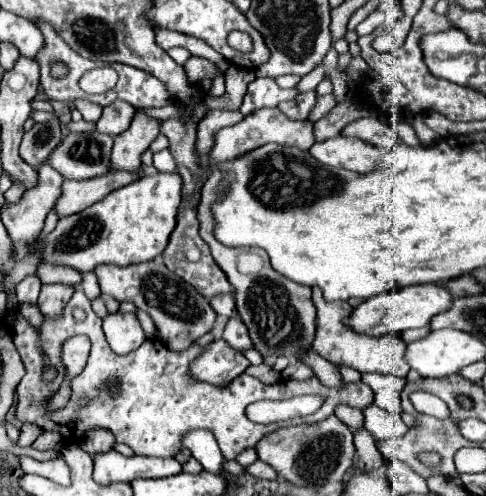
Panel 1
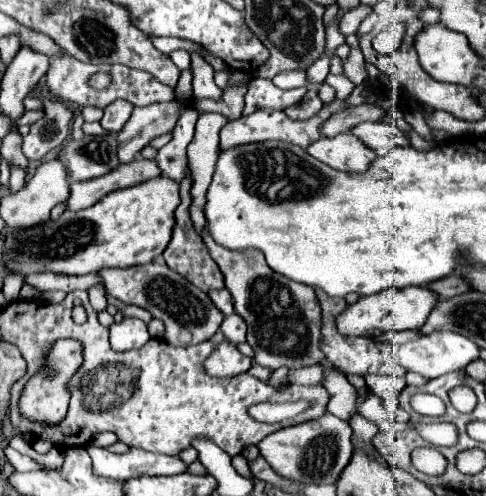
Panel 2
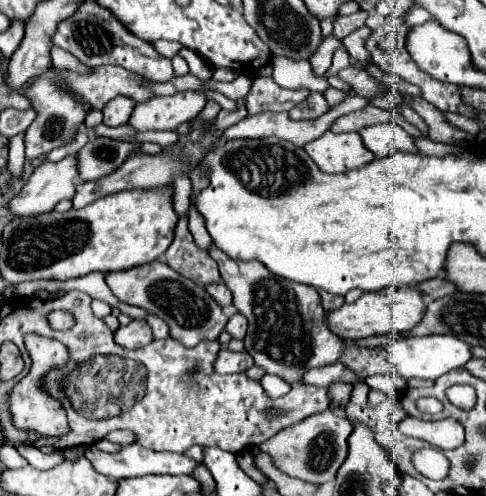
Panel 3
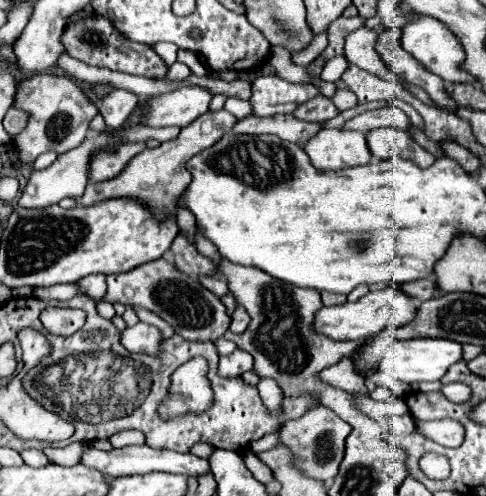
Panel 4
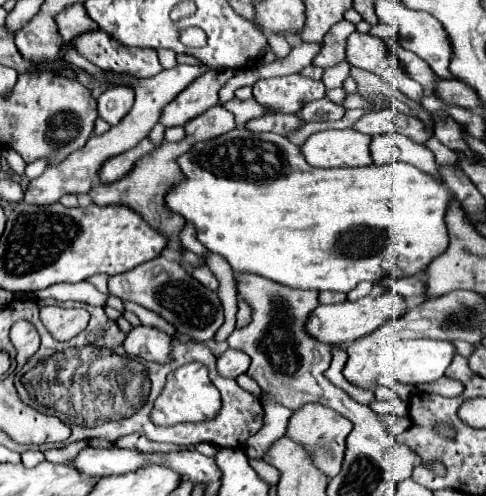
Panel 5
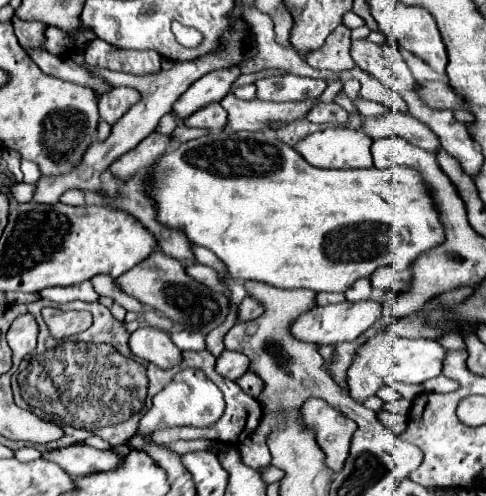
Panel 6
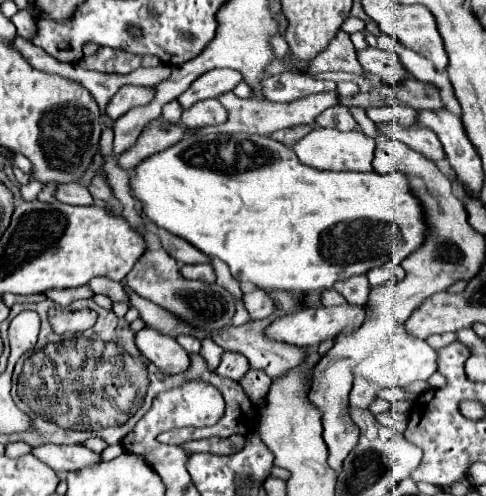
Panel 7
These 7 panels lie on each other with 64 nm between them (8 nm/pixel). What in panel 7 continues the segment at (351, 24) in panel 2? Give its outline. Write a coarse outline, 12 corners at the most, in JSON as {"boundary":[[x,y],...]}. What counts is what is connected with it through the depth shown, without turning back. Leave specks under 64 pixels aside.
{"boundary":[[340,30],[310,60],[310,72],[362,74],[350,36]]}

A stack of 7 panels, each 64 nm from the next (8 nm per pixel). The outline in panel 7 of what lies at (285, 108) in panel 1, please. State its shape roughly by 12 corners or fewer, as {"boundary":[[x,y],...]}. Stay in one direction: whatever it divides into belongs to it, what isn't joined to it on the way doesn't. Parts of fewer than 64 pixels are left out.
{"boundary":[[336,104],[316,116],[316,124],[356,130],[348,108]]}

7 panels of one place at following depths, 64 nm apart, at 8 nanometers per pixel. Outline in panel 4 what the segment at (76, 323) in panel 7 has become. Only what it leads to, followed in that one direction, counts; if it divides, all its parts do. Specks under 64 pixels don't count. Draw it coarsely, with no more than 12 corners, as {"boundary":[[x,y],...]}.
{"boundary":[[46,308],[50,334],[70,336],[84,324],[82,310]]}

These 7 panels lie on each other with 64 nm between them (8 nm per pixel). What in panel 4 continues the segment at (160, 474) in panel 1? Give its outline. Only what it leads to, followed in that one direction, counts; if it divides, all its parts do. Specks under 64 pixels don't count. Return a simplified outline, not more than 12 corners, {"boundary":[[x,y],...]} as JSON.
{"boundary":[[88,446],[82,462],[108,480],[170,472],[200,476],[208,460],[190,452]]}

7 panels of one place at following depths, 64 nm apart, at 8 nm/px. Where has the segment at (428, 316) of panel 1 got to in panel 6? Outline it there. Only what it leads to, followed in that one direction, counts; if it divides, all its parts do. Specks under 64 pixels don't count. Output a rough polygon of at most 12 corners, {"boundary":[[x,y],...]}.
{"boundary":[[374,300],[314,306],[292,324],[298,340],[340,344],[382,316]]}

